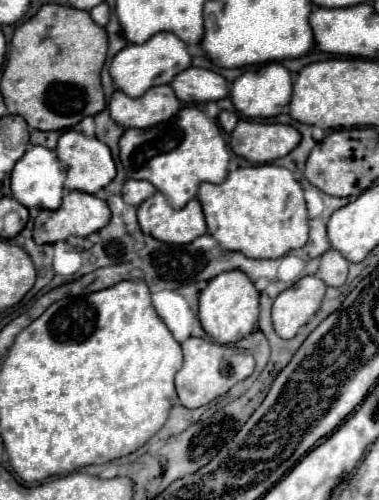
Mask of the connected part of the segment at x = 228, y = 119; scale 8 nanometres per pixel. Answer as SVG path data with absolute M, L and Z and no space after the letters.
M223 110L223 112L219 114L219 124L221 124L221 128L223 128L225 132L231 132L231 130L237 126L237 122L239 122L239 116L237 116L235 112Z

